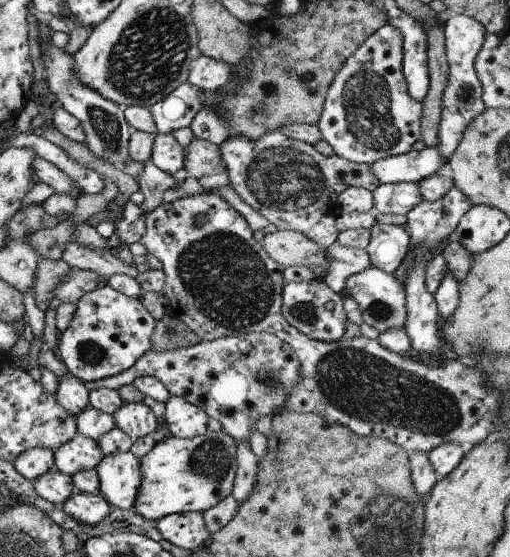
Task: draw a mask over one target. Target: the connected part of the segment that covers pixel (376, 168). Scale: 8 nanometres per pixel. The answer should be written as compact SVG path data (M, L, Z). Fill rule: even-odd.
M437 146L389 156L369 165L370 174L379 184L417 183L433 175L446 162L439 157Z

